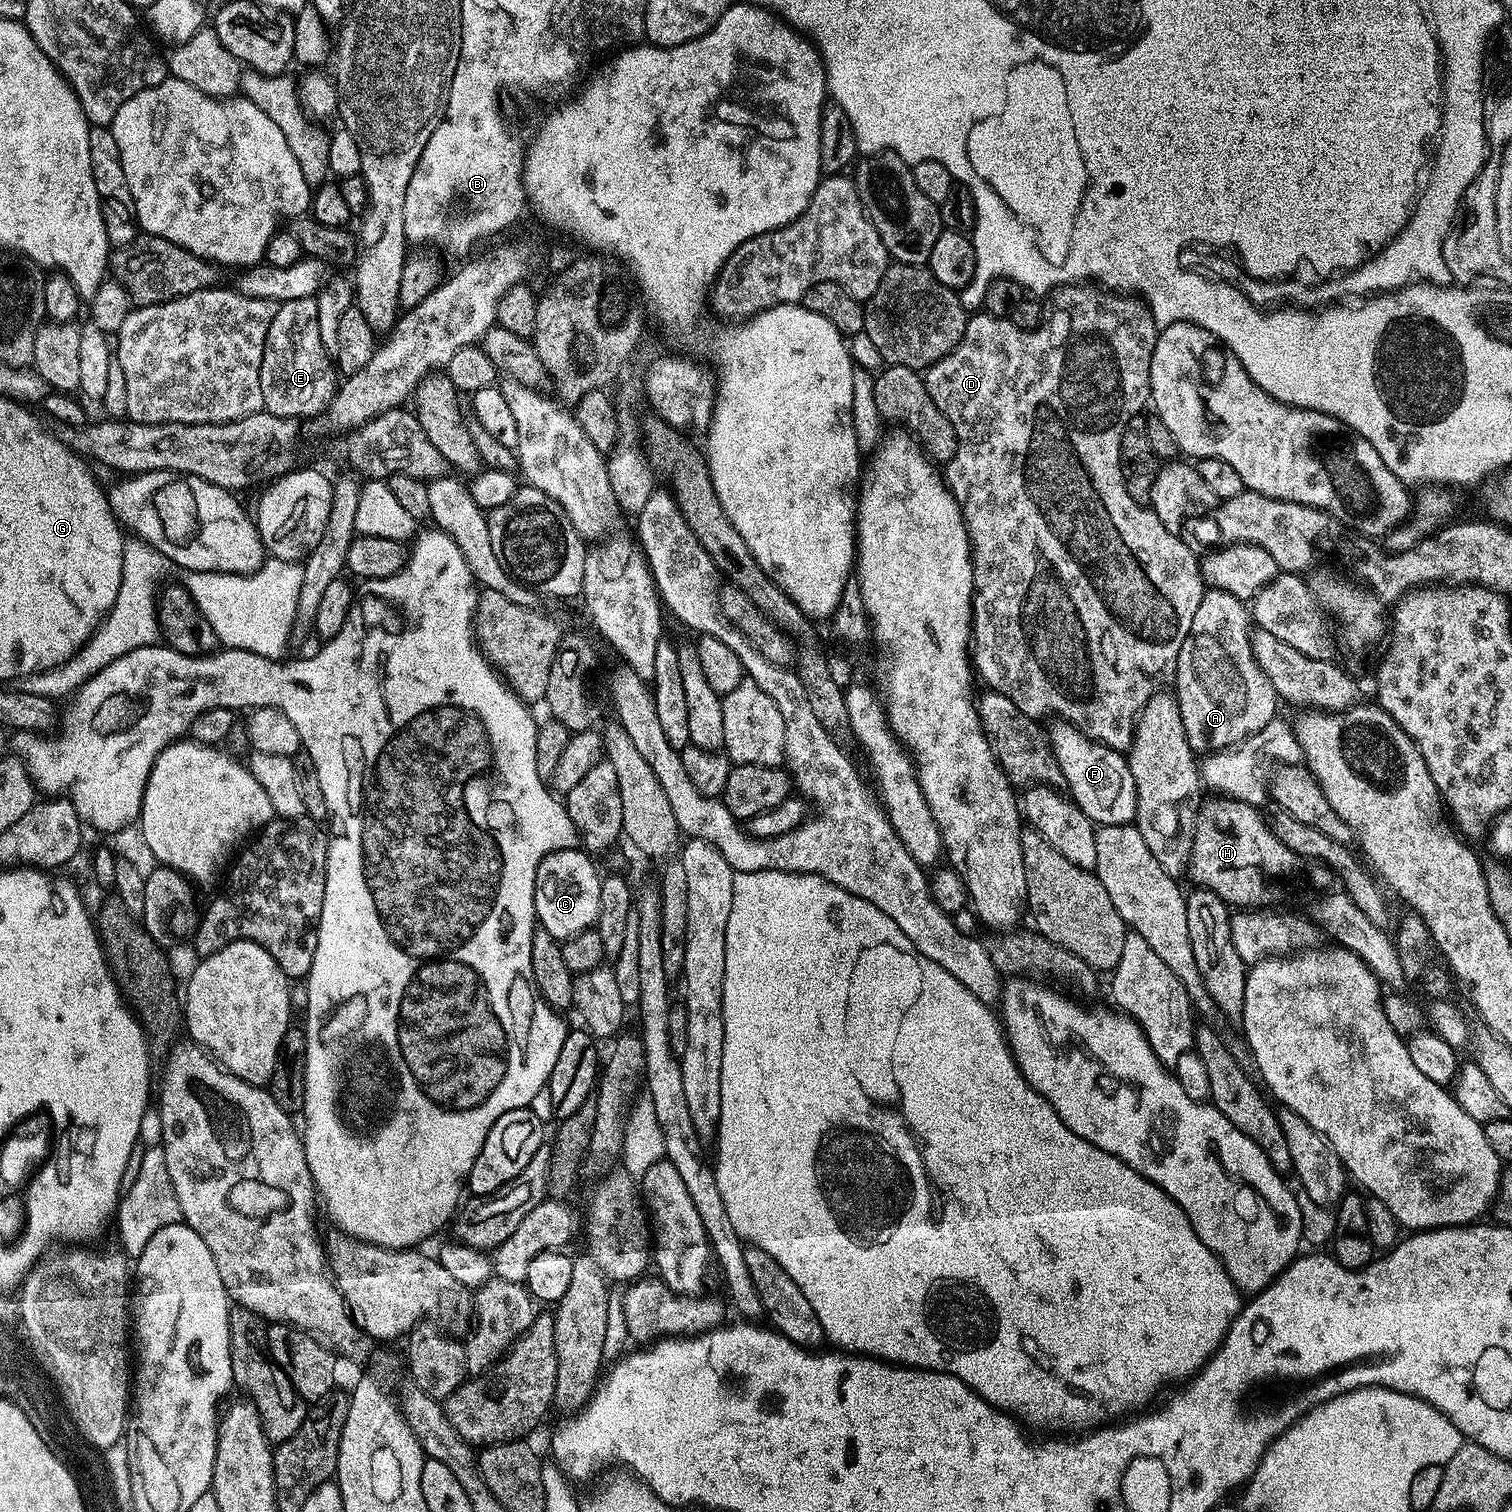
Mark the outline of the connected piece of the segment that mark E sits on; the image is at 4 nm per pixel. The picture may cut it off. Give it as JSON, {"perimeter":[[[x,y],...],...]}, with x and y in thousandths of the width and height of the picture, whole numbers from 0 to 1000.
{"perimeter":[[[209,196],[189,199],[183,203],[175,227],[173,253],[174,272],[185,275],[208,275],[222,263],[224,244],[211,223]]]}

